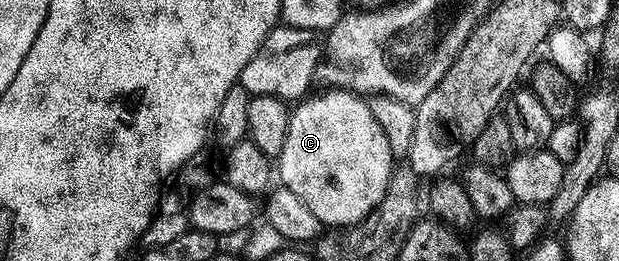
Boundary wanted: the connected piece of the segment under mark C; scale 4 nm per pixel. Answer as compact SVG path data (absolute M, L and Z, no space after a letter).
M325 89L322 95L310 94L292 108L287 125L287 141L275 163L280 186L291 189L326 227L349 227L366 219L381 203L395 170L395 156L362 96L344 89Z

